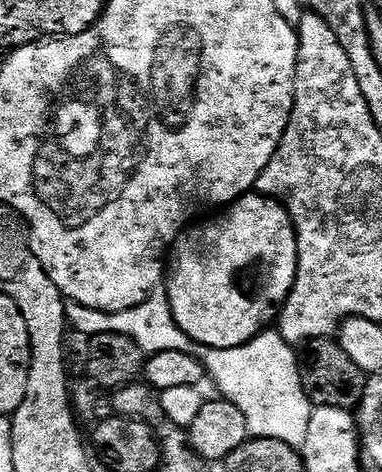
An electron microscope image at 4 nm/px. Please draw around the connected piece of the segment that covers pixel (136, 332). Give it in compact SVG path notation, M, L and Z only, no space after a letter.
M160 286L154 292L141 302L141 306L130 308L124 312L98 312L89 306L68 303L67 305L67 323L72 329L84 332L87 338L99 336L103 332L116 332L122 336L133 338L137 346L145 354L153 352L164 352L165 350L177 350L178 352L187 352L203 364L204 373L219 387L218 395L222 399L233 402L237 410L247 419L247 430L252 437L277 438L277 442L285 442L289 446L302 449L305 442L305 433L309 431L309 418L313 411L313 405L310 398L303 389L303 379L299 373L299 356L292 345L285 342L285 338L279 335L275 330L264 330L259 335L254 336L248 344L242 344L236 348L204 348L203 345L195 343L177 326L173 318L173 310L169 306L166 287Z

